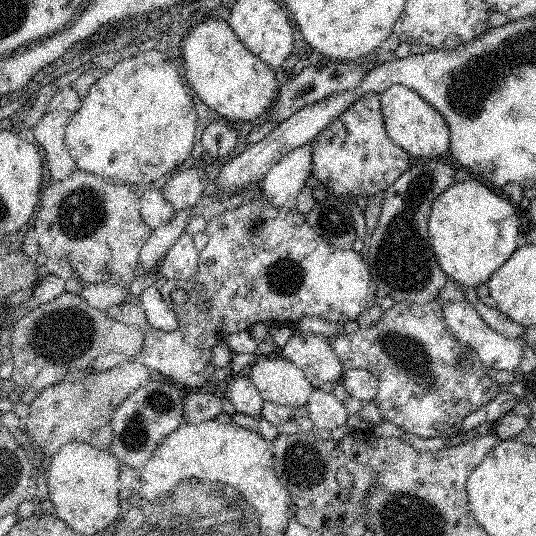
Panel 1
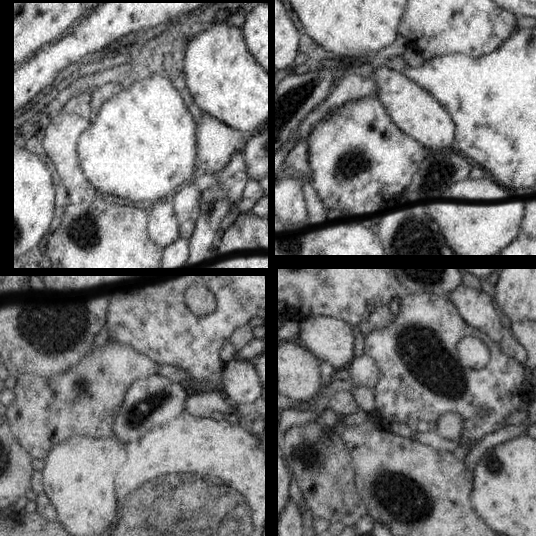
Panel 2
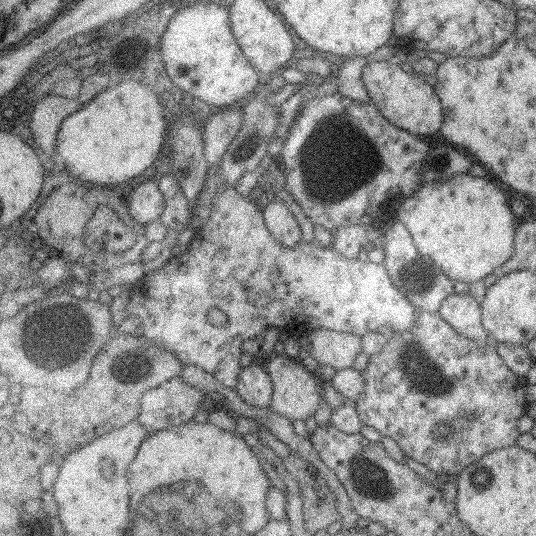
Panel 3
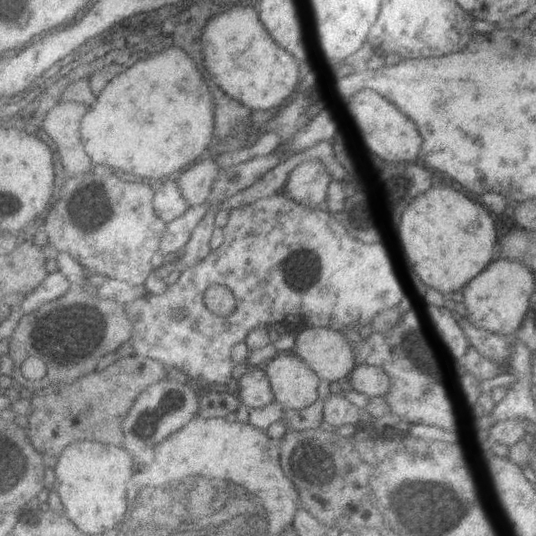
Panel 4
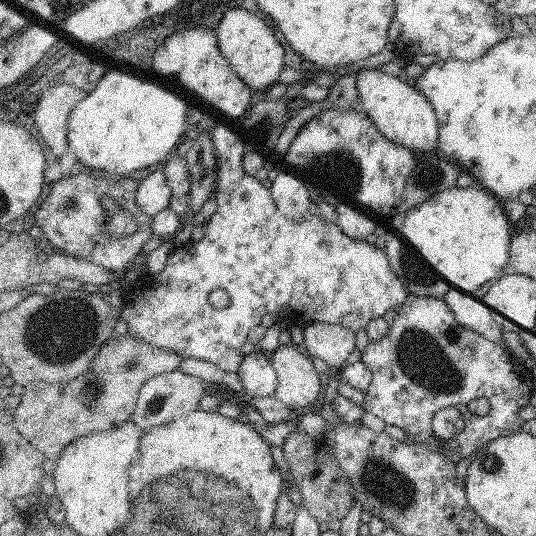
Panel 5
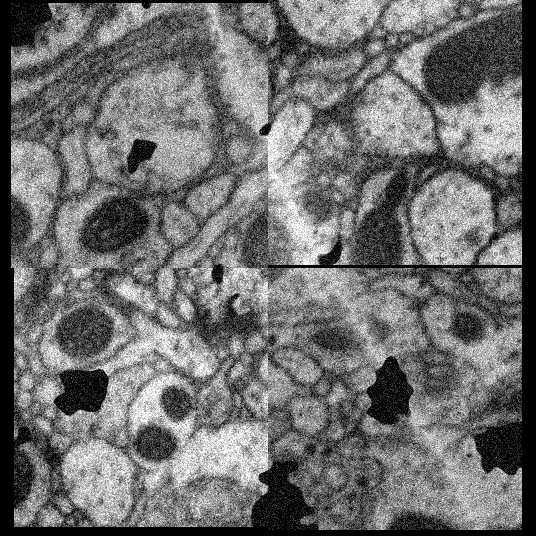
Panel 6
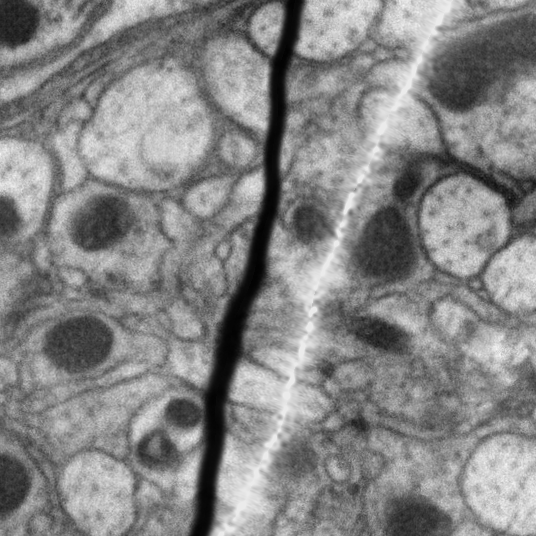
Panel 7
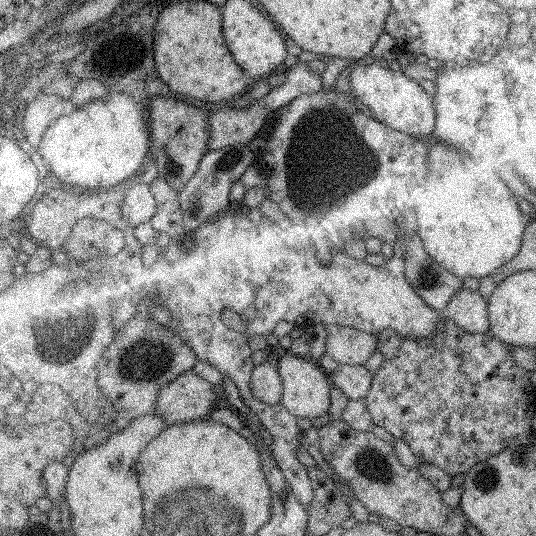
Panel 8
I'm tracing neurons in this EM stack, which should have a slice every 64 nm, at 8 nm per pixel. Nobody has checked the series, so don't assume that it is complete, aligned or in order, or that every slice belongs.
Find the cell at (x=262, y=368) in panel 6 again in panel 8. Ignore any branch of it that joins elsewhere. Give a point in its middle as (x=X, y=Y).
(x=309, y=390)

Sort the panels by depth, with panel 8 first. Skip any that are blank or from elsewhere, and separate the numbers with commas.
8, 3, 5, 2, 4, 1, 7, 6

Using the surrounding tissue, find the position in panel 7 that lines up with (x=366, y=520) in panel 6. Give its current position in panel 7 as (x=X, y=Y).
(x=369, y=511)

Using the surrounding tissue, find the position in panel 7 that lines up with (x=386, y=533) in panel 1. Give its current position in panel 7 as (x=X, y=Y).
(x=379, y=525)

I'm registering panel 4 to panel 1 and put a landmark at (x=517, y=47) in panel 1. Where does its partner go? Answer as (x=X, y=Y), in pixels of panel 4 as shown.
(x=495, y=54)

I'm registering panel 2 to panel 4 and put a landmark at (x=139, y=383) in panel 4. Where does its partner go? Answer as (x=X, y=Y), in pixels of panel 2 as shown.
(x=124, y=377)

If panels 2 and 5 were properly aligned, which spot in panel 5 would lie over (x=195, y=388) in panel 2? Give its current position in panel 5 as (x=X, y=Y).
(x=207, y=383)

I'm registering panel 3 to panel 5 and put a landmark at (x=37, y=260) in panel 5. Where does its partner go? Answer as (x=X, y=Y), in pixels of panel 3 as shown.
(x=33, y=266)

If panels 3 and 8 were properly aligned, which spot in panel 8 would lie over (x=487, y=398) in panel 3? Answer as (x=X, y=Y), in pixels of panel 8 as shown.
(x=496, y=395)

